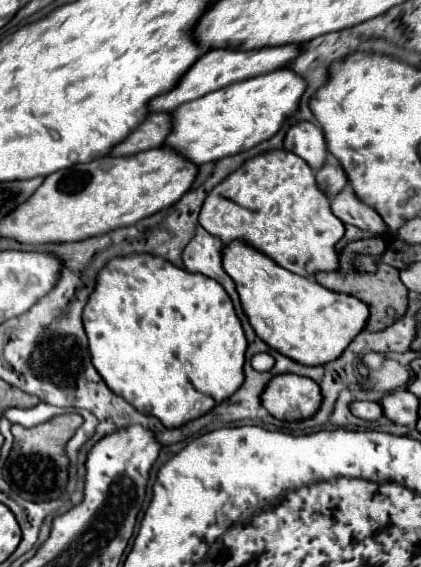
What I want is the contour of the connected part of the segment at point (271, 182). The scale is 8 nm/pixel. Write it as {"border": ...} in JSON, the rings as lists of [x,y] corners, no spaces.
{"border":[[[284,149],[264,151],[264,153],[260,153],[260,155],[244,161],[234,173],[230,173],[222,183],[218,183],[218,185],[208,193],[208,197],[206,197],[204,205],[202,205],[200,225],[202,225],[206,231],[210,231],[212,235],[220,237],[222,243],[230,243],[230,241],[234,241],[234,239],[242,239],[244,243],[252,245],[254,249],[262,251],[264,255],[268,255],[270,259],[274,259],[276,263],[280,263],[284,269],[290,269],[292,273],[298,273],[298,275],[302,275],[302,277],[312,277],[316,271],[336,271],[336,269],[338,269],[338,255],[336,255],[334,245],[336,245],[336,241],[340,241],[340,237],[344,235],[344,225],[342,225],[342,221],[330,211],[330,199],[328,199],[324,193],[320,193],[320,189],[316,187],[316,179],[314,179],[312,167],[310,167],[306,161],[300,161],[300,157],[296,157],[296,153],[288,153],[288,151],[284,151]]]}

